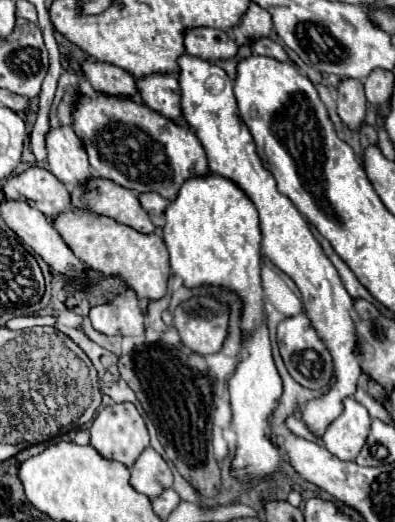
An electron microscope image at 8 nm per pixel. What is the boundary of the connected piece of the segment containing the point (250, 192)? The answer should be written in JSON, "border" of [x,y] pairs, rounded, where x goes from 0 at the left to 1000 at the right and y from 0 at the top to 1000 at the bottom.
{"border":[[[463,103],[453,111],[453,161],[458,161],[458,203],[463,203],[463,222],[473,238],[489,245],[499,264],[509,268],[524,303],[529,303],[529,322],[539,333],[565,337],[575,345],[595,345],[625,375],[635,375],[635,387],[646,391],[661,421],[661,487],[681,494],[711,521],[722,521],[757,552],[772,582],[772,598],[787,609],[803,640],[813,651],[828,659],[838,682],[843,682],[843,701],[853,716],[853,736],[813,762],[787,766],[767,778],[767,805],[777,820],[818,835],[823,820],[863,793],[868,785],[868,762],[889,759],[904,743],[904,728],[919,716],[909,690],[894,674],[904,644],[899,644],[899,625],[884,605],[884,594],[894,586],[889,567],[868,552],[868,540],[858,536],[858,525],[848,521],[848,510],[818,483],[813,467],[797,460],[787,448],[787,437],[777,421],[762,414],[762,406],[727,383],[701,364],[696,341],[686,330],[676,330],[646,291],[646,272],[605,226],[600,215],[600,195],[590,180],[590,157],[575,149],[575,142],[544,126],[539,119]]]}

